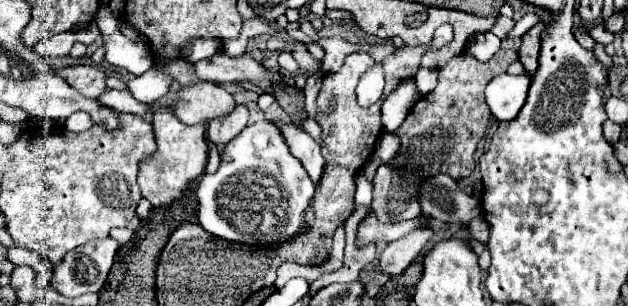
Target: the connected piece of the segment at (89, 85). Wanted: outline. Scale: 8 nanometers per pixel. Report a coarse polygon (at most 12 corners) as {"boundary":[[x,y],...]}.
{"boundary":[[69,66],[57,70],[87,98],[109,90],[99,66]]}

